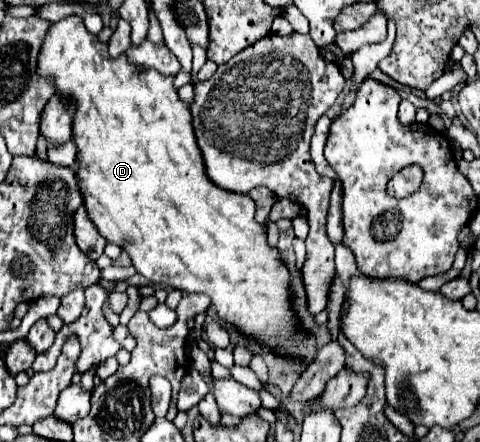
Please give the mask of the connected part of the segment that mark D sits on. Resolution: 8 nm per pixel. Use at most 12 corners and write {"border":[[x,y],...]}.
{"border":[[82,18],[36,74],[76,106],[100,236],[242,334],[316,356],[250,196],[190,108]]}

